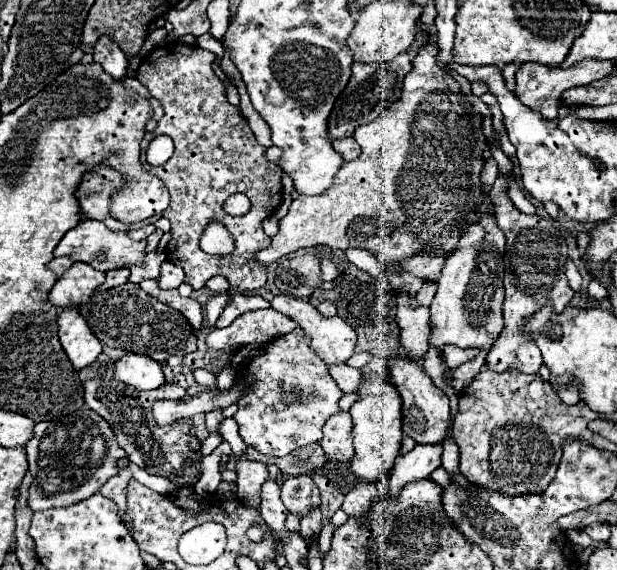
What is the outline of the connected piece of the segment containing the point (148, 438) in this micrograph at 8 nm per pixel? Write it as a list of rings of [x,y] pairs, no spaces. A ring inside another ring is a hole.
[[[93,378],[85,382],[87,408],[95,410],[101,418],[109,422],[109,426],[117,436],[119,446],[127,452],[133,464],[137,464],[139,468],[145,468],[149,474],[165,476],[181,486],[193,486],[199,476],[179,476],[179,474],[183,474],[183,470],[187,468],[187,462],[191,462],[191,466],[197,468],[201,474],[201,460],[199,460],[201,442],[191,434],[191,428],[187,424],[173,422],[167,426],[159,426],[151,414],[153,402],[183,400],[183,398],[185,398],[185,388],[181,388],[175,382],[165,382],[163,386],[149,392],[139,392],[115,378]]]

